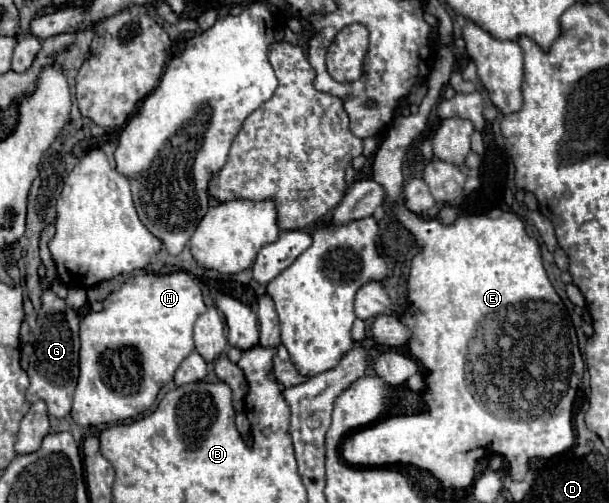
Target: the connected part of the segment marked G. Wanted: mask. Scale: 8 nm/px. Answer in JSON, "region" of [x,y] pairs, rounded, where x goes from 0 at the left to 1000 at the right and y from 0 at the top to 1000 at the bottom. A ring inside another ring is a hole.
{"region":[[[82,573],[69,581],[69,616],[62,628],[62,648],[56,652],[56,700],[59,712],[46,724],[46,751],[49,767],[43,775],[43,795],[49,803],[72,795],[79,803],[79,819],[92,831],[105,831],[115,823],[118,811],[118,783],[128,759],[128,652],[131,632],[128,624],[108,608],[102,592],[95,592]]]}

